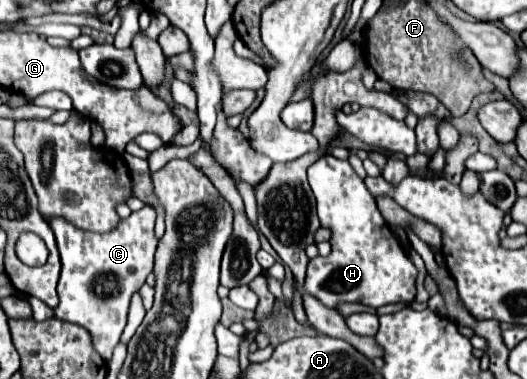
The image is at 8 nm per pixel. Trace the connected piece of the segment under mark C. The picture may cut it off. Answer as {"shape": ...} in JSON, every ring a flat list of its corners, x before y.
{"shape":[[145,204,105,234,79,230,65,218,49,218,47,222,57,238,63,264,57,284,59,304,53,310,55,318,87,328,93,336,95,350,103,360,111,360,111,352,127,324,129,300,145,284,147,274,153,270,153,254,157,248,157,238,153,234,155,210]]}

